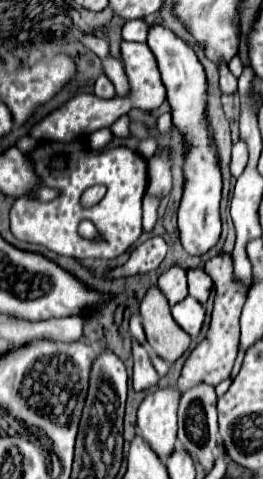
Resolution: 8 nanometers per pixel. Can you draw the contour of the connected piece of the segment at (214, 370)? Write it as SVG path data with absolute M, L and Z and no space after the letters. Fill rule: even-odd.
M217 255L205 263L205 271L211 275L217 295L215 295L215 307L211 315L211 327L207 331L207 337L191 351L187 363L183 365L181 377L177 381L177 389L183 395L191 385L207 383L207 385L219 385L221 381L229 379L235 357L237 357L237 345L239 345L239 315L245 303L245 289L241 285L233 283L233 265L231 255Z

